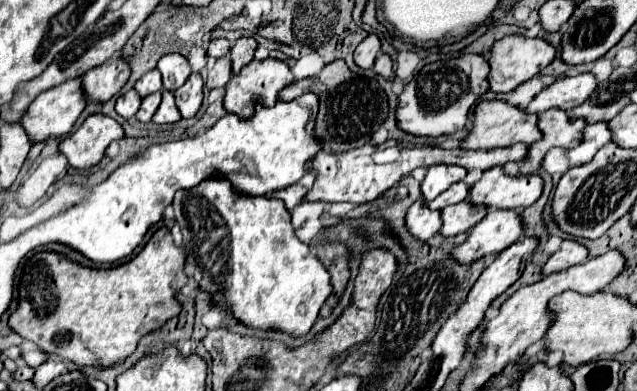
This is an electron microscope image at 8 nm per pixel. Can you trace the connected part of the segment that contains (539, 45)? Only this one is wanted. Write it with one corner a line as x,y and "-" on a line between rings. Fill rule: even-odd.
505,36
503,40
497,40
491,48
491,56
487,58
489,62
489,88
493,92
511,92
519,84
527,82
539,70
543,70
547,64
551,64
555,58
555,48
547,44
541,38
523,38
523,36

